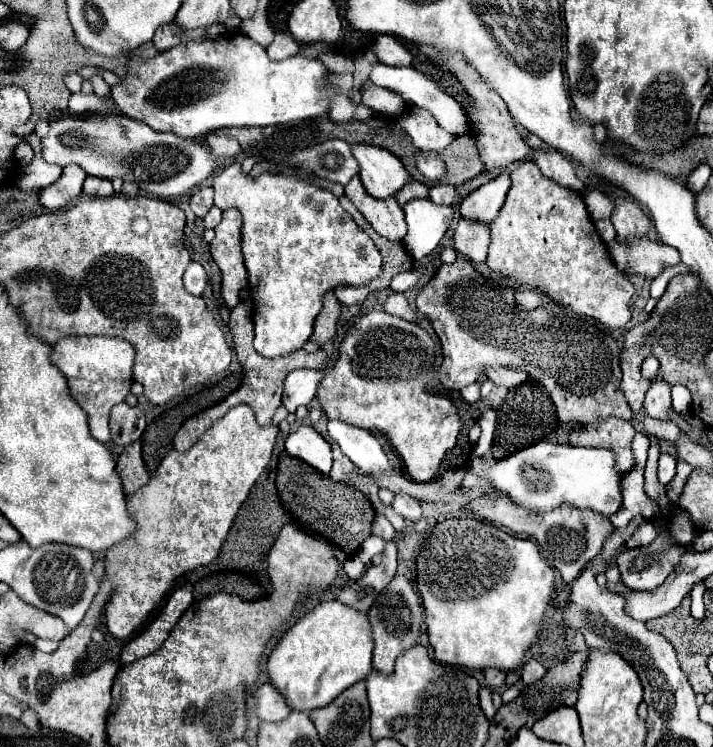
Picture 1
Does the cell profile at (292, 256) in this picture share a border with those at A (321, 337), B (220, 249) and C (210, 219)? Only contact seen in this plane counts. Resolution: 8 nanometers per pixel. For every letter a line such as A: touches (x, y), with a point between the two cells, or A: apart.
A: touches (319, 312)
B: touches (240, 242)
C: touches (219, 208)

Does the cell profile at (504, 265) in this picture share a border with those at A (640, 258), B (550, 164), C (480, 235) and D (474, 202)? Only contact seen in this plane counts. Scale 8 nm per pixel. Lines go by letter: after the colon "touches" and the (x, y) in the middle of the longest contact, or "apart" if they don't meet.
A: touches (614, 262)
B: touches (554, 180)
C: touches (489, 244)
D: touches (505, 197)

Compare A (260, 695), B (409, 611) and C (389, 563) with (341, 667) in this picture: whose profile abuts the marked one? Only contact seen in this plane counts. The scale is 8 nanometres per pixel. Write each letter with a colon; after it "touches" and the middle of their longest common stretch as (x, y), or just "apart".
A: touches (282, 694)
B: touches (372, 639)
C: touches (349, 606)

